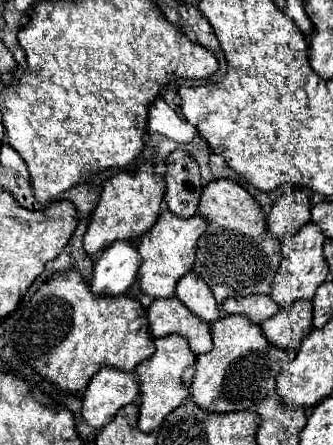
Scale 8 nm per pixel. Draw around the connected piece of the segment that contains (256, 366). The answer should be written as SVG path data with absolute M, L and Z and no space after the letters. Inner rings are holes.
M225 316L211 324L211 336L213 336L213 350L207 354L197 356L195 362L195 376L191 384L191 398L193 402L205 410L205 412L241 412L251 410L257 406L257 402L265 400L275 392L275 376L281 372L281 366L287 366L295 352L283 352L275 346L269 346L265 342L265 336L261 334L261 328L257 324L247 322L245 316Z

